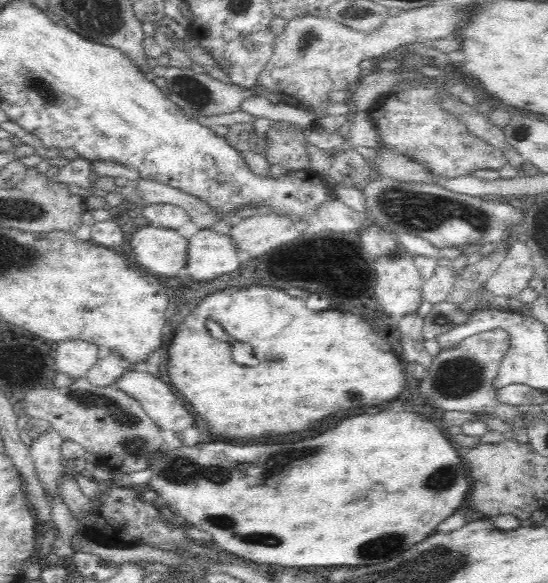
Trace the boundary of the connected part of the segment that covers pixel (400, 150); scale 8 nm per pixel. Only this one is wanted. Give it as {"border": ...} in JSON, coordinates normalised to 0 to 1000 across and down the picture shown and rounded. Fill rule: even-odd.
{"border":[[[781,144],[779,148],[757,148],[732,158],[715,156],[673,185],[675,206],[690,220],[693,238],[719,252],[719,259],[726,264],[774,283],[790,300],[838,304],[838,300],[859,298],[878,290],[911,292],[916,288],[925,278],[912,256],[905,256],[891,244],[861,232],[836,202],[799,182],[799,175],[796,175],[799,149],[799,144]]]}

